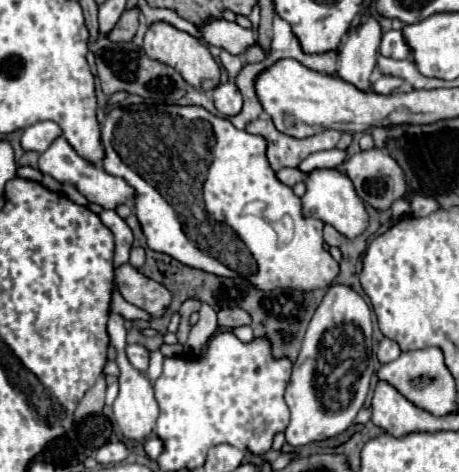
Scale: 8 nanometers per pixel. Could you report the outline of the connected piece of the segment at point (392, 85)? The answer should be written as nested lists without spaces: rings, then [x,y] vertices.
[[[379,77],[375,83],[373,83],[373,93],[379,93],[379,95],[389,95],[393,93],[393,89],[401,87],[403,81],[397,79],[397,77]]]

